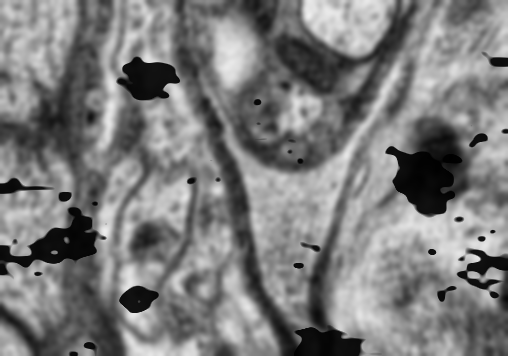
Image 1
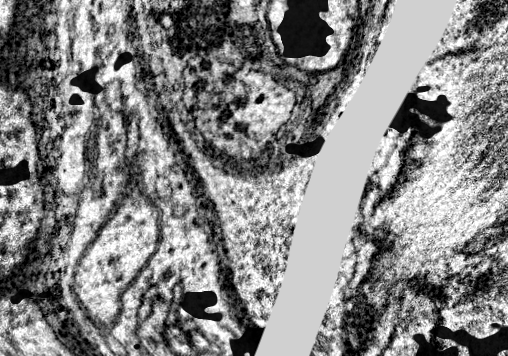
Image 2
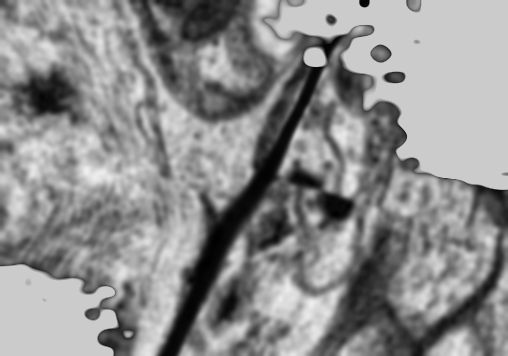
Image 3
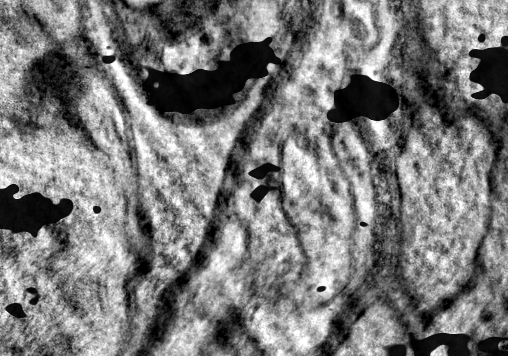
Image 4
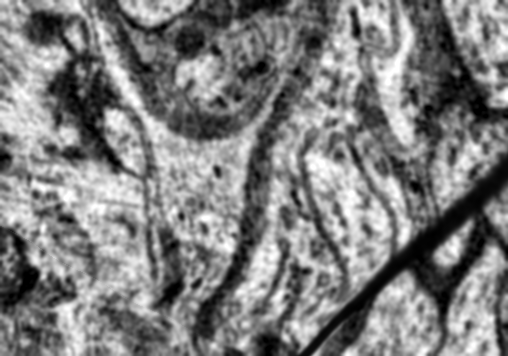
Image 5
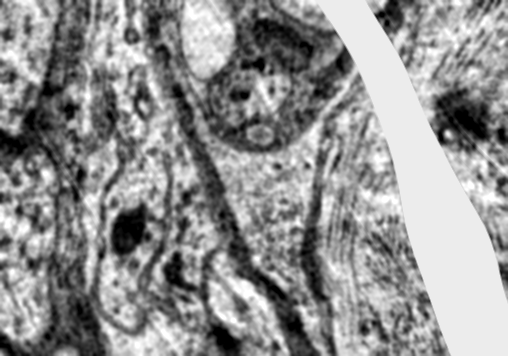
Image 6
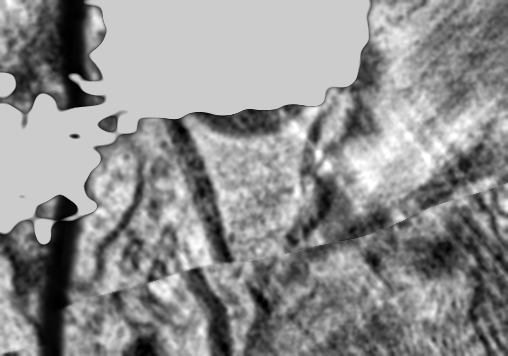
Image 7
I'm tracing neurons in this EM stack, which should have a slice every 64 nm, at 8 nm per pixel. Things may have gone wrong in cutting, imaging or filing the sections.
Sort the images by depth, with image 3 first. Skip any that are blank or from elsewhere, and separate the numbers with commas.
3, 6, 1, 4, 5, 7, 2

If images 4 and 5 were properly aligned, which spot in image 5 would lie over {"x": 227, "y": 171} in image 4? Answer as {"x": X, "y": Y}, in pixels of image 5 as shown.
{"x": 250, "y": 184}

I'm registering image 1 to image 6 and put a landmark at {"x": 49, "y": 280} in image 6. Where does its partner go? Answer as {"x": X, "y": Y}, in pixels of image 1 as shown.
{"x": 71, "y": 286}

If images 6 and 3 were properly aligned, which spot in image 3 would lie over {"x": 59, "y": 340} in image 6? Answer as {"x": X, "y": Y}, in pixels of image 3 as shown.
{"x": 391, "y": 309}

